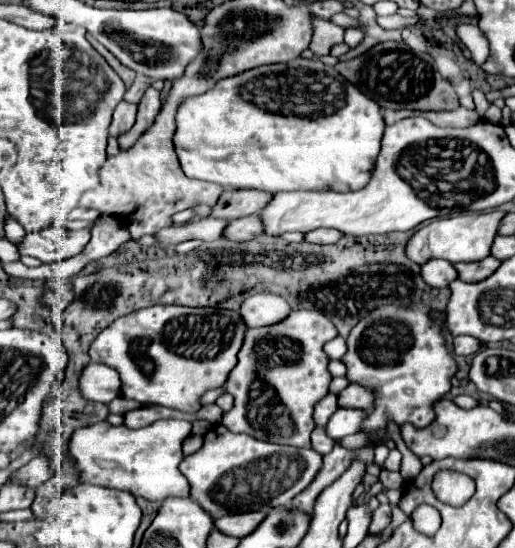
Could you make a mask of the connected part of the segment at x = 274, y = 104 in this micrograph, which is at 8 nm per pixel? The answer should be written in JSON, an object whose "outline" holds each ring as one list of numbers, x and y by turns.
{"outline":[[294,58,286,64,268,64,268,66,256,66,252,70,244,70,244,74,234,74,232,78,222,78,216,82,216,86,204,94,198,94,196,98,184,98,180,104,180,110,176,112,176,134,174,134,174,146,180,160,180,166,188,178,204,180,222,186,224,190,264,190,270,194,276,192,292,192,292,190,332,190,332,192,350,192,360,190,370,180,374,160,380,152,380,138,384,132,384,120,380,106,364,96,360,90,356,90,346,78,342,78,332,66,322,64,320,60,312,58]]}

